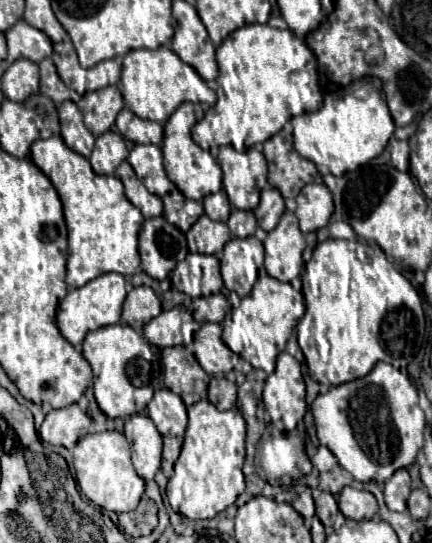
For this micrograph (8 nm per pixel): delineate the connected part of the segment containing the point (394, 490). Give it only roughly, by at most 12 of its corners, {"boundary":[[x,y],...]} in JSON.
{"boundary":[[397,470],[383,488],[387,508],[407,512],[411,476]]}

